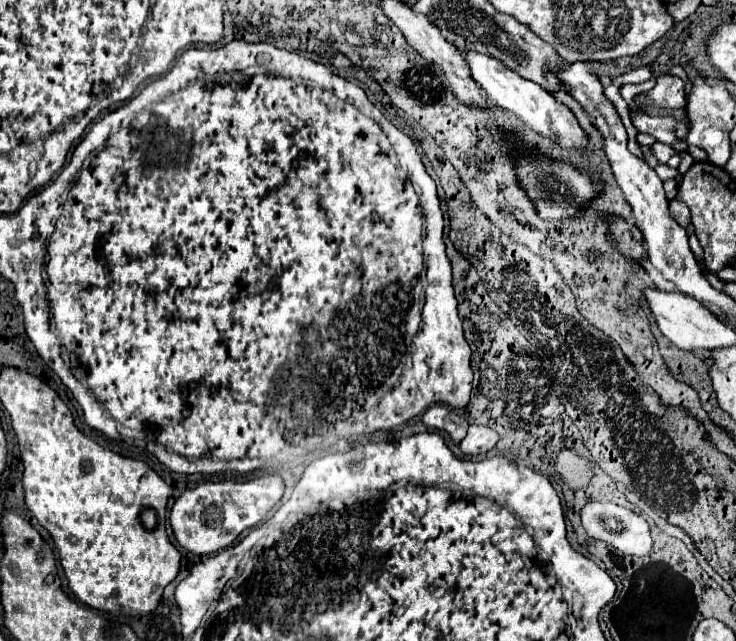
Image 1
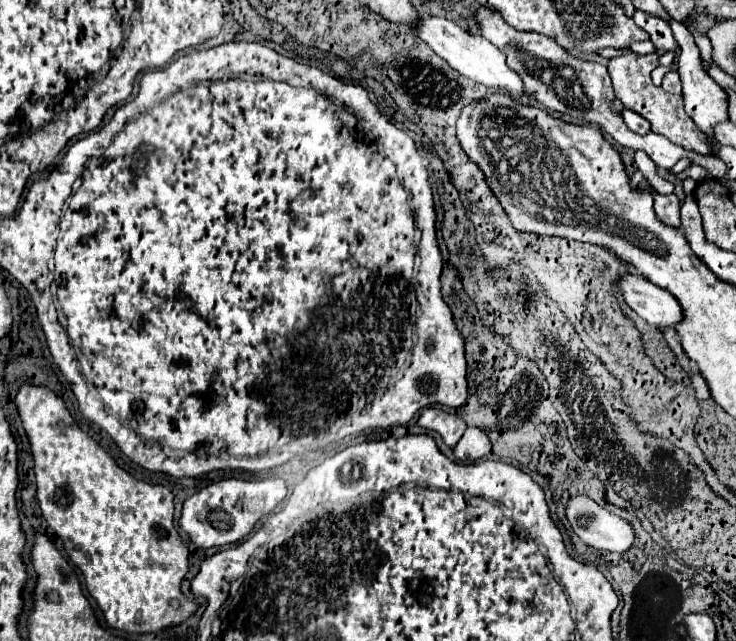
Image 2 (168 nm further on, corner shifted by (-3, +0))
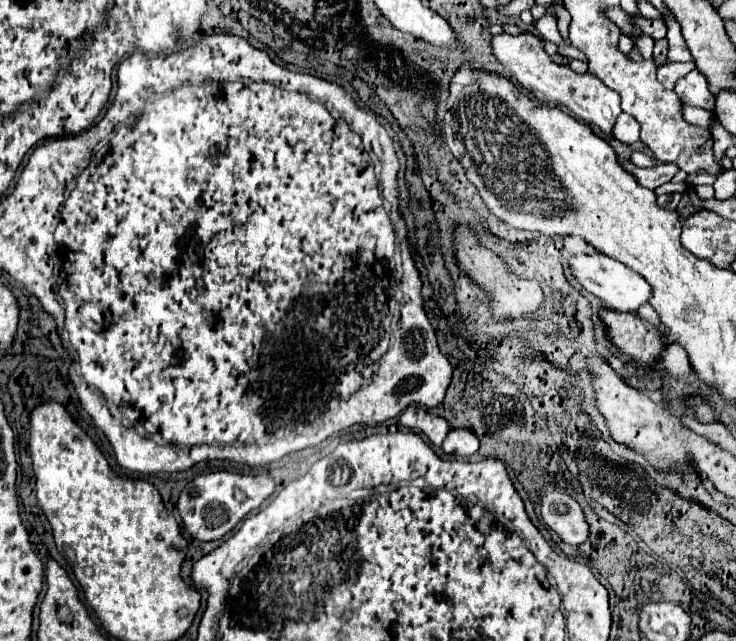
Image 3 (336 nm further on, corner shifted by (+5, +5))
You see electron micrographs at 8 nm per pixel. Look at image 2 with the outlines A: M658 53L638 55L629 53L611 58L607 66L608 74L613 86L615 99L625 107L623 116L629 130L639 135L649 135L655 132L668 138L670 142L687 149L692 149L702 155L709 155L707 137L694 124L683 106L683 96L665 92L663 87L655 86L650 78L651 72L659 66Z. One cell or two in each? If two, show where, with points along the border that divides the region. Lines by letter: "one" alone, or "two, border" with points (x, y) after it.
A: two, border (625, 109), (629, 108), (637, 111), (648, 122), (651, 131)

